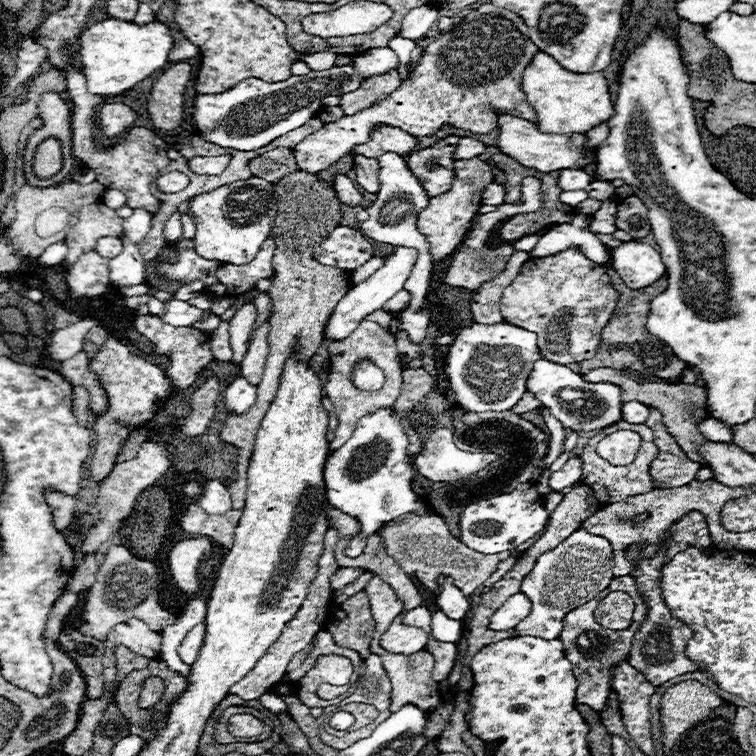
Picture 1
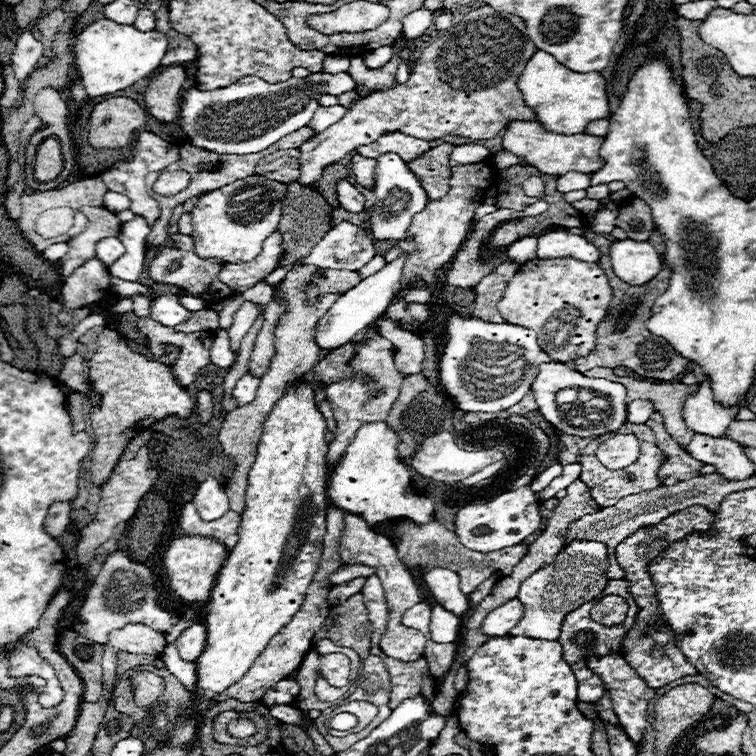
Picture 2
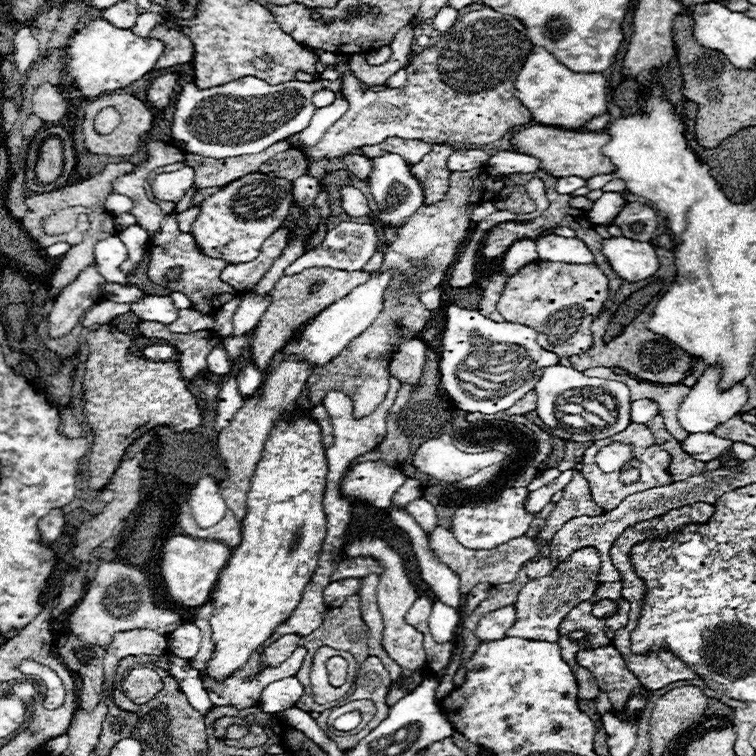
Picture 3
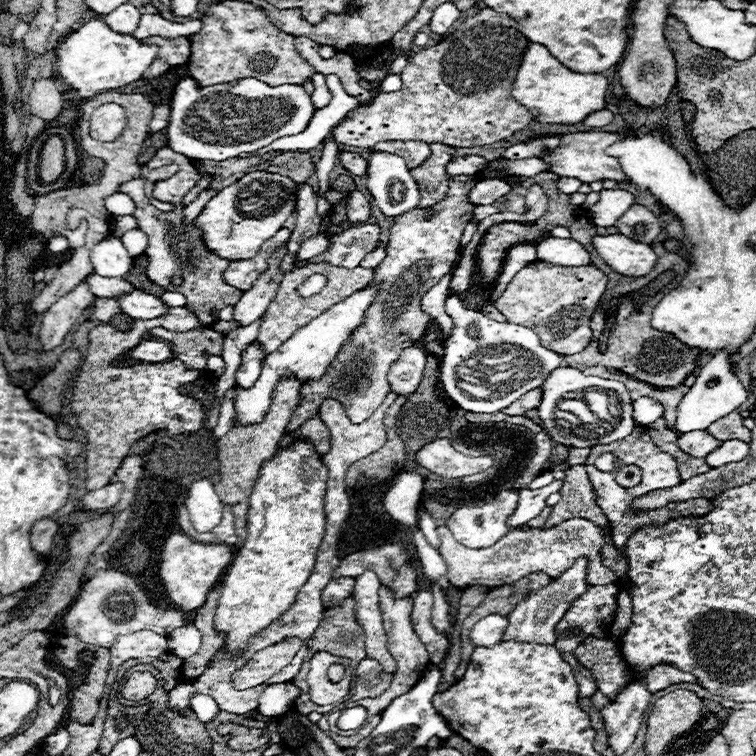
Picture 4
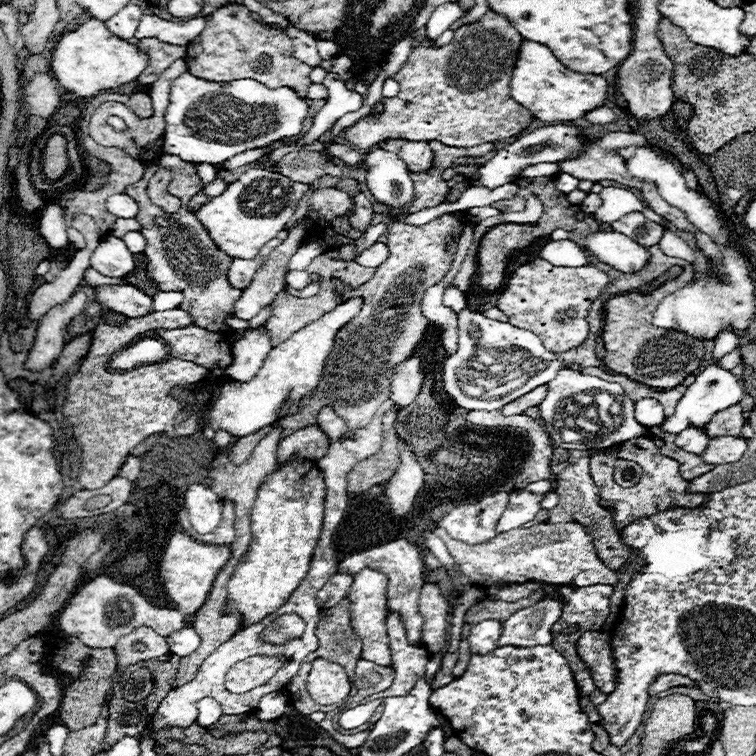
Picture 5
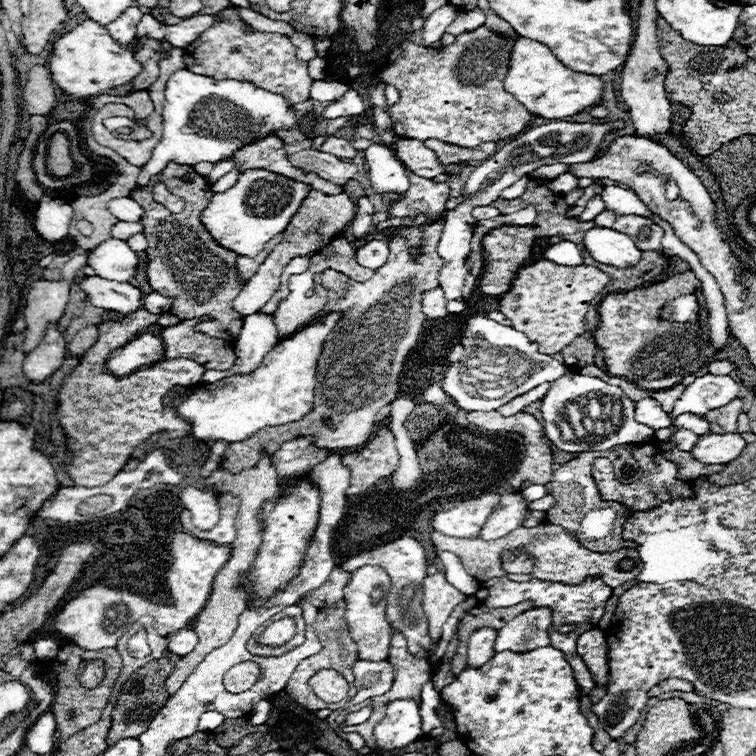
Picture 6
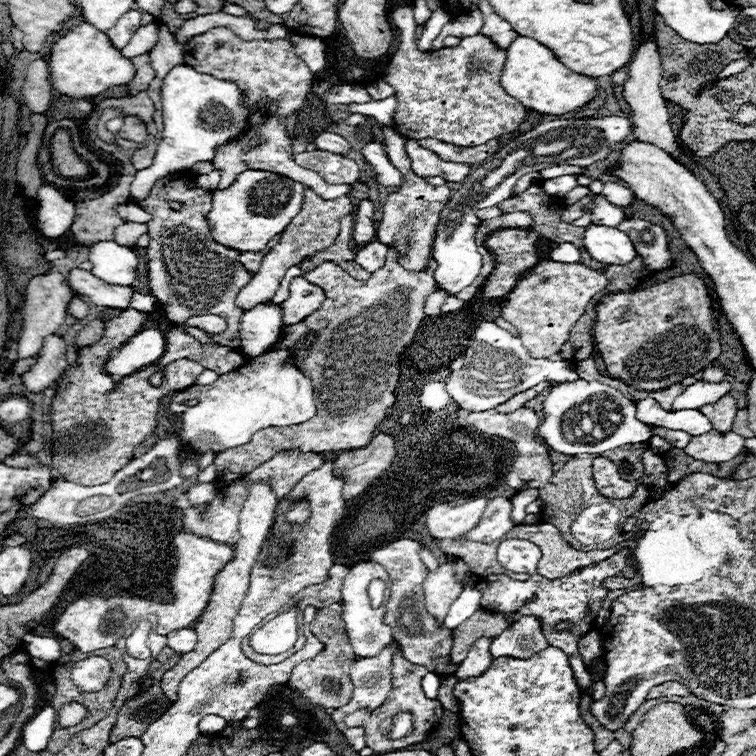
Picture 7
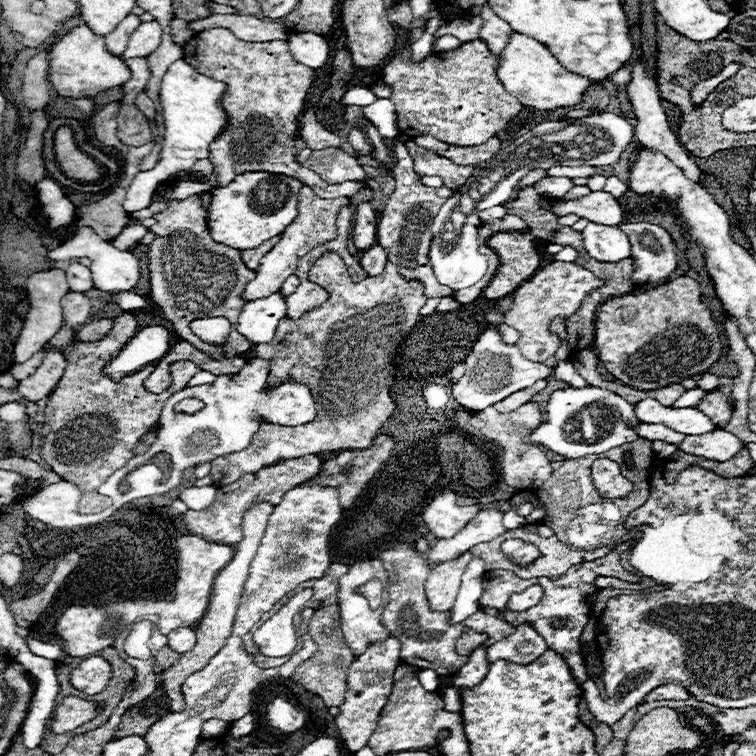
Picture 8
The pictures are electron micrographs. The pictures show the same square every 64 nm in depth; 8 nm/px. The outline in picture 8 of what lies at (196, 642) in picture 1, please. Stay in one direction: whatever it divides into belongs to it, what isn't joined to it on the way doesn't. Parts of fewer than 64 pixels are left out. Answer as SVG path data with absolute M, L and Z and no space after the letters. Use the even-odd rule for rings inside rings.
M178 628L168 634L168 646L178 654L190 652L194 644L196 644L196 632L192 628Z

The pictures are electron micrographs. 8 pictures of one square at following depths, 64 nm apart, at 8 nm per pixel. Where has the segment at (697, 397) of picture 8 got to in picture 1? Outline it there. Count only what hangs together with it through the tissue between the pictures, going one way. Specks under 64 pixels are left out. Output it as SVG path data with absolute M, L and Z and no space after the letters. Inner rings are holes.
M708 416L704 422L700 422L700 430L712 442L724 442L724 444L732 444L734 442L732 432L720 420L714 420L712 416Z

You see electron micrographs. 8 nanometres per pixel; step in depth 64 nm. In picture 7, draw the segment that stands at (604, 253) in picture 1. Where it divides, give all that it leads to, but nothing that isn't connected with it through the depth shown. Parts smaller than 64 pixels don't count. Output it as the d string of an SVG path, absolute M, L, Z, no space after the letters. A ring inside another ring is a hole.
M564 242L564 244L558 244L552 252L550 252L550 258L554 262L564 262L564 264L578 264L580 262L580 250L570 244L570 242Z

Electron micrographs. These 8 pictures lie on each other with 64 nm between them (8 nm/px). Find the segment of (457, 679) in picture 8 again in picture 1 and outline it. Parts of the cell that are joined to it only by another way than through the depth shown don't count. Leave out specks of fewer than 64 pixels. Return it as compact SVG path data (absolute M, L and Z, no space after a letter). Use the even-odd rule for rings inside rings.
M516 592L510 596L492 616L490 628L500 630L500 628L514 628L518 622L522 622L532 608L532 600L524 592Z

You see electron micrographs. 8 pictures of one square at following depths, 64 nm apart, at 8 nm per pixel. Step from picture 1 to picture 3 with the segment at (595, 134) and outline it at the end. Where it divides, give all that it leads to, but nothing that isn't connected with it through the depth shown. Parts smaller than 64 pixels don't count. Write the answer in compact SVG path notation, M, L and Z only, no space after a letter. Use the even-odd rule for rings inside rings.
M604 114L604 116L588 120L588 124L584 124L584 130L586 132L604 132L606 126L608 126L608 122L610 122L610 114Z

